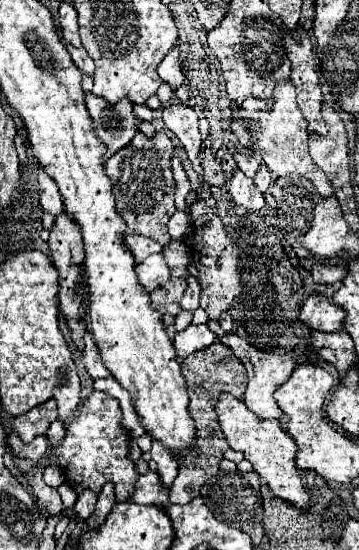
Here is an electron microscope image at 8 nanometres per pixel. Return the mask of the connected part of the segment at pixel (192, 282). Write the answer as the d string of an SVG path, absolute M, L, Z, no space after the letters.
M187 276L187 288L185 288L185 292L183 292L183 298L181 298L181 308L183 310L197 310L199 308L199 292L201 292L201 286L199 286L199 282L197 282L197 278L195 276Z

